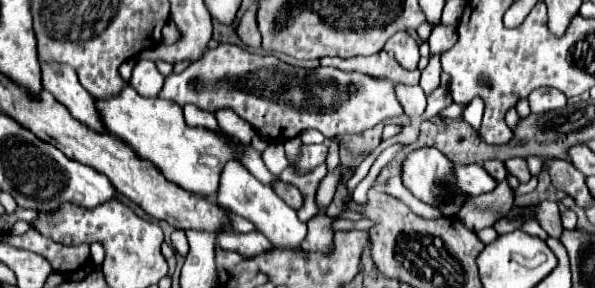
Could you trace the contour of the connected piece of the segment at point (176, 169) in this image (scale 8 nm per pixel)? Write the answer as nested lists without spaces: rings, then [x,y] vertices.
[[[123,85],[123,91],[111,99],[95,101],[95,109],[101,115],[107,133],[125,141],[141,159],[151,161],[165,179],[195,195],[217,195],[223,165],[229,159],[237,159],[239,153],[239,147],[229,143],[225,137],[207,129],[187,127],[181,107],[173,105],[173,101],[141,97],[131,85]]]

